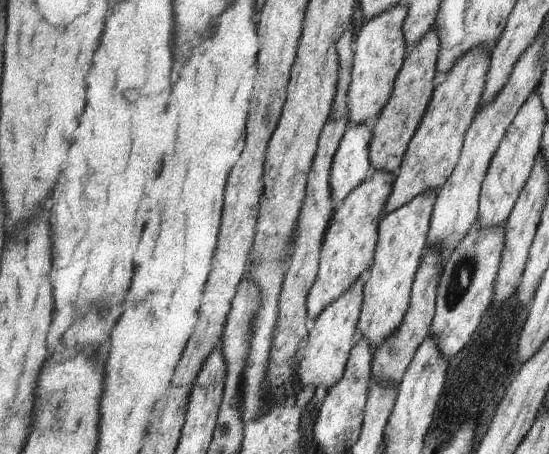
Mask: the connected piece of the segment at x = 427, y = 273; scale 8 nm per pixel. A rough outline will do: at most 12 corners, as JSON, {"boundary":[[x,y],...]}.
{"boundary":[[420,258],[401,324],[372,349],[371,378],[398,384],[429,332],[442,273]]}

